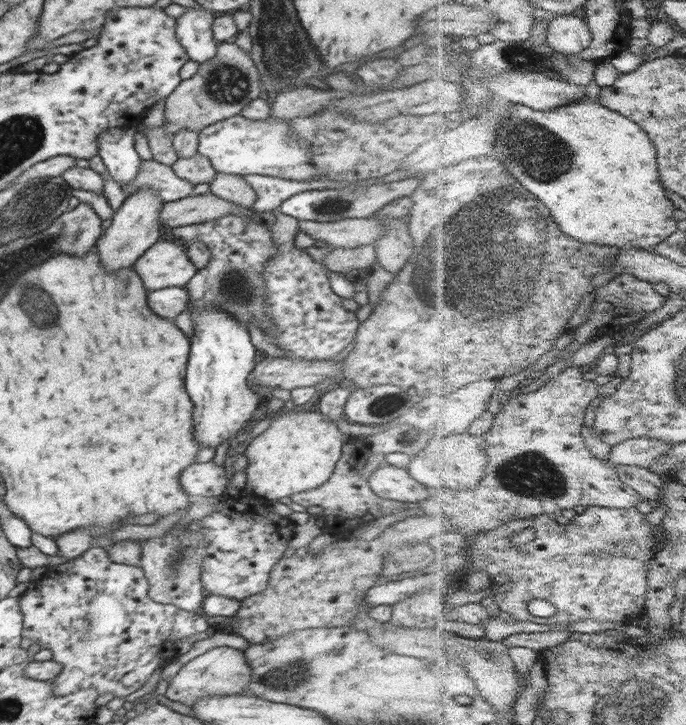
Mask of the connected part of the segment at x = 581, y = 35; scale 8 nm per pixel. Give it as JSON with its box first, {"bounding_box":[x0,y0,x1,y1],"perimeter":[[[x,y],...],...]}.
{"bounding_box":[545,14,594,56],"perimeter":[[[566,14],[549,20],[545,42],[556,52],[576,56],[593,46],[594,35],[588,20]]]}

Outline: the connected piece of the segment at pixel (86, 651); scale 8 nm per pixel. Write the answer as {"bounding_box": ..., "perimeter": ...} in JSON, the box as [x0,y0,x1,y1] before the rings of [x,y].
{"bounding_box":[19,545,209,698],"perimeter":[[[95,545],[74,560],[47,567],[46,574],[32,583],[19,597],[19,602],[23,616],[22,636],[42,649],[52,650],[51,659],[62,665],[60,674],[50,680],[56,696],[73,696],[78,690],[95,688],[98,696],[112,694],[114,698],[125,698],[142,688],[158,668],[167,666],[178,656],[177,640],[200,634],[209,627],[203,614],[150,600],[149,584],[142,568],[112,562],[108,548]]]}

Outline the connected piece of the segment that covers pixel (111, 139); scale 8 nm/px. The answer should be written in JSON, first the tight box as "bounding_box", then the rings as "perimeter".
{"bounding_box":[97,126,142,186],"perimeter":[[[135,126],[129,129],[108,128],[97,136],[98,155],[111,178],[122,186],[135,181],[142,161],[134,144],[137,132]]]}

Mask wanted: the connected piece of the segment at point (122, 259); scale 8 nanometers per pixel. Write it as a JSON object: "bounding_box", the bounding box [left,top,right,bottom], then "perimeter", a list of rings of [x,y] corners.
{"bounding_box":[94,188,164,272],"perimeter":[[[151,188],[139,190],[137,194],[129,195],[122,206],[113,214],[112,224],[95,242],[94,249],[98,253],[101,266],[106,272],[117,272],[130,268],[159,239],[162,224],[159,214],[164,204]]]}

